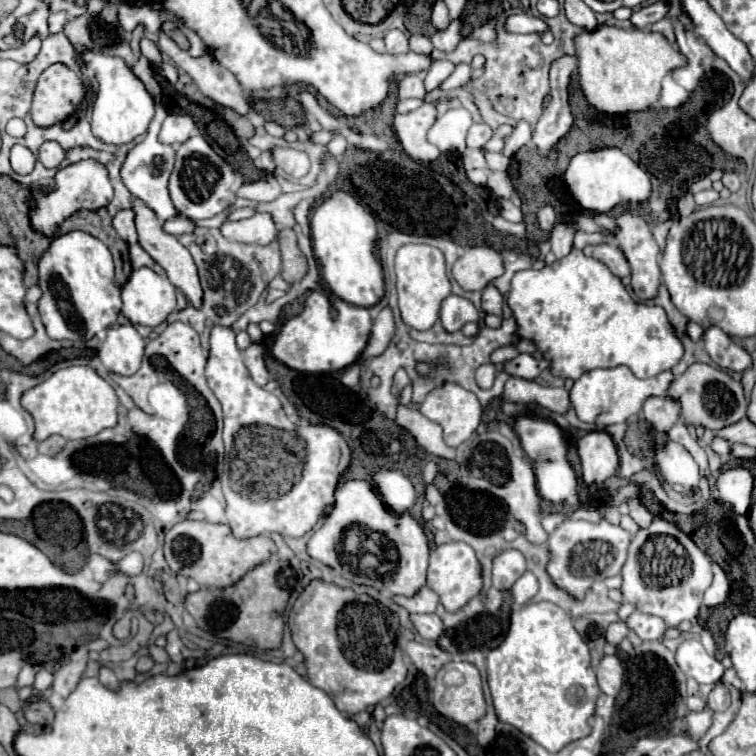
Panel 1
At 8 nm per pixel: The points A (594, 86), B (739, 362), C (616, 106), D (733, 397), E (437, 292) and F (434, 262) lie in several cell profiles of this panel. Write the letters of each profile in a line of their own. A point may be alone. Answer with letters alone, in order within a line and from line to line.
A C
B
D
E F

